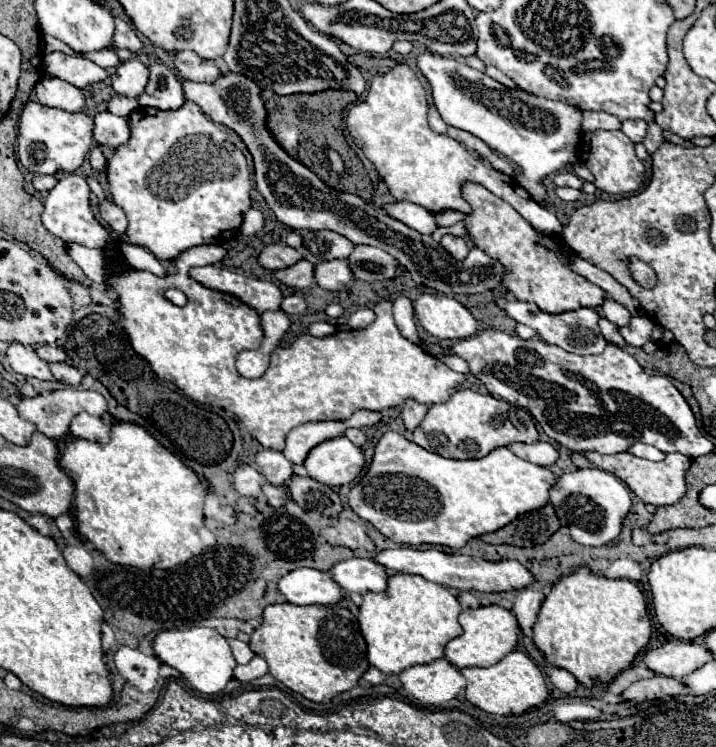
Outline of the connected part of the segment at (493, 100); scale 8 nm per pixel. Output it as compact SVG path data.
M421 54L417 64L431 84L431 96L443 122L447 126L471 132L491 150L513 160L521 168L519 184L527 188L537 202L547 204L545 188L539 184L539 180L579 160L581 112L565 102L547 100L519 88L507 88L455 58Z

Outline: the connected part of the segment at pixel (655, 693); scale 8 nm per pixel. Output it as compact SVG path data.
M655 676L649 680L639 680L635 684L631 684L631 688L627 688L627 692L623 692L623 698L627 702L635 702L641 704L645 700L653 700L653 698L661 698L661 696L679 696L679 694L687 694L689 688L683 680L671 678L671 676Z

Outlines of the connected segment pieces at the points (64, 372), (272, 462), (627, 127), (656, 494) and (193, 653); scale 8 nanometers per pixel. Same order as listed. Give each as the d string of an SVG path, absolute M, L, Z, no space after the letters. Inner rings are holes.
M65 362L51 364L51 374L55 376L55 380L59 380L59 382L63 382L67 386L79 386L81 378L83 378L83 374L77 368L73 368L73 366L65 364Z
M265 448L265 450L257 452L255 462L257 462L259 472L265 476L265 480L269 484L283 486L293 476L293 464L281 452L275 452L275 450L267 450Z
M625 120L623 122L623 134L631 140L631 142L641 142L643 140L643 136L645 136L645 128L647 128L647 124L643 122L643 120Z
M587 452L585 454L587 460L605 470L605 472L611 472L615 474L619 480L623 480L645 504L653 504L653 506L673 506L677 504L685 492L687 492L687 480L685 480L685 474L691 466L691 460L683 454L667 454L665 460L661 462L651 462L651 460L643 460L643 458L637 458L629 452L621 452L621 454L613 454L613 456L603 456L603 454L597 454L597 452Z
M187 628L187 630L165 630L153 640L155 656L179 670L187 682L203 692L203 694L215 694L225 688L225 684L233 678L233 670L237 666L235 656L227 644L227 640L213 628Z

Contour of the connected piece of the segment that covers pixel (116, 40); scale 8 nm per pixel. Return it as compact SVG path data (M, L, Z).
M115 18L115 34L111 40L111 50L119 50L119 48L127 48L131 52L137 52L141 48L141 40L137 36L137 32L133 30L131 24L127 24L121 18Z

